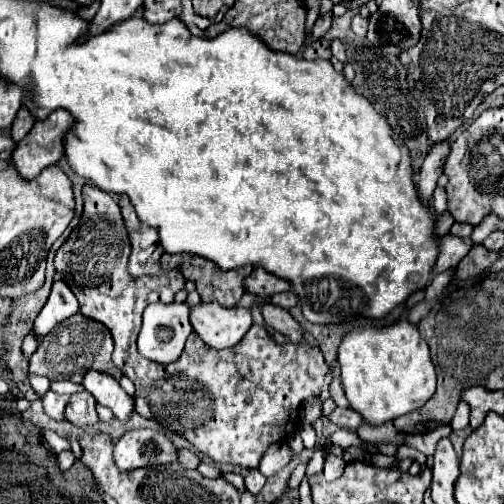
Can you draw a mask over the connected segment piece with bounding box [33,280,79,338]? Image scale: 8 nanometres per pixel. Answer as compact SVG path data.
M63 280L53 282L51 296L49 296L47 304L43 306L43 310L39 312L39 316L35 318L35 324L33 324L35 338L47 336L59 322L71 318L77 312L79 312L77 298L67 288L67 284L63 284Z

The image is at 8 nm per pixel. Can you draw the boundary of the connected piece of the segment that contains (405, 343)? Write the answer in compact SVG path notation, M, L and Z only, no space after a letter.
M399 320L389 326L363 326L347 332L339 344L337 360L341 364L341 382L343 382L347 400L351 408L363 414L363 420L369 424L383 424L387 420L395 420L401 414L413 412L421 408L435 392L437 376L435 376L435 366L431 362L429 346L421 338L417 326L407 320Z

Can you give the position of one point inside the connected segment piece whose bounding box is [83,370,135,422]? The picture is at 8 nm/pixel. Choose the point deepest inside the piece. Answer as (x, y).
(106, 389)

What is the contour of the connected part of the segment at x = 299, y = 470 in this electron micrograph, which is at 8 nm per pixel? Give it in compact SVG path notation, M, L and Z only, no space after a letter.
M308 462L301 463L297 466L297 468L292 472L289 481L287 490L298 488L302 479L305 477L305 471L307 468Z

